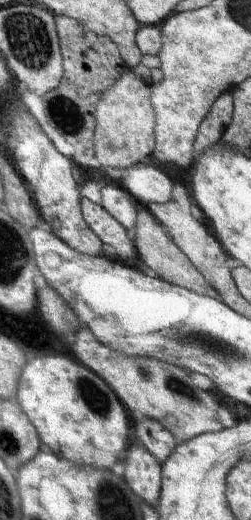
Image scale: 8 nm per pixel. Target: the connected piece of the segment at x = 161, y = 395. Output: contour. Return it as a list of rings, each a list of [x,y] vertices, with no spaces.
[[[87,326],[77,330],[77,334],[71,337],[70,345],[73,354],[113,389],[127,411],[141,412],[145,418],[157,420],[165,430],[171,432],[177,443],[193,440],[200,434],[223,430],[217,420],[223,404],[216,400],[213,393],[195,386],[182,368],[153,358],[129,358],[129,355],[101,344]]]

